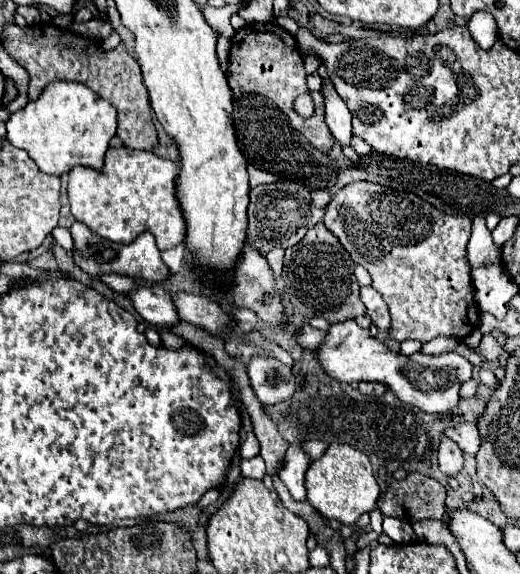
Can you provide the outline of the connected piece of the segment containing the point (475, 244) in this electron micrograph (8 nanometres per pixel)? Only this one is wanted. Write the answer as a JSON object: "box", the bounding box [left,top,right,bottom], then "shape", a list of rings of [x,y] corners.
{"box":[468,215,500,267],"shape":[[[482,215],[472,219],[472,237],[468,243],[468,261],[470,261],[470,267],[480,267],[486,263],[500,263],[500,249],[496,249],[496,245],[492,243],[490,231],[488,231]]]}

